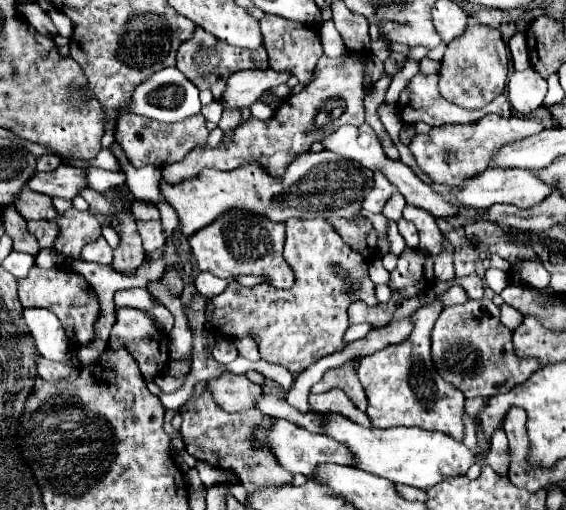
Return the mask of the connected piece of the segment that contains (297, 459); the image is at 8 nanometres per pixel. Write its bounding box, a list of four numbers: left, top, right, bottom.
[255,419,355,479]

